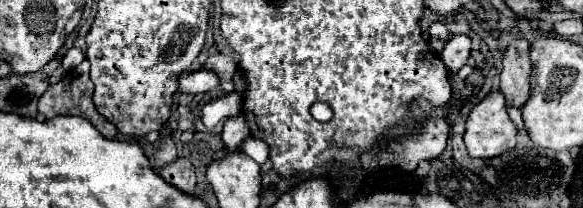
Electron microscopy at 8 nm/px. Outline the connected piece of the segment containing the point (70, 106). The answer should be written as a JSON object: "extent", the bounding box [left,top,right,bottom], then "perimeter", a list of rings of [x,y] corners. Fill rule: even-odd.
{"extent":[38,60,116,138],"perimeter":[[[84,60],[76,70],[68,72],[68,76],[64,80],[48,86],[48,90],[42,94],[42,98],[38,102],[38,112],[44,114],[46,118],[80,114],[86,120],[90,120],[92,126],[104,138],[114,138],[116,126],[110,124],[106,118],[102,118],[92,104],[94,84],[92,84],[88,72],[90,72],[90,62]]]}

